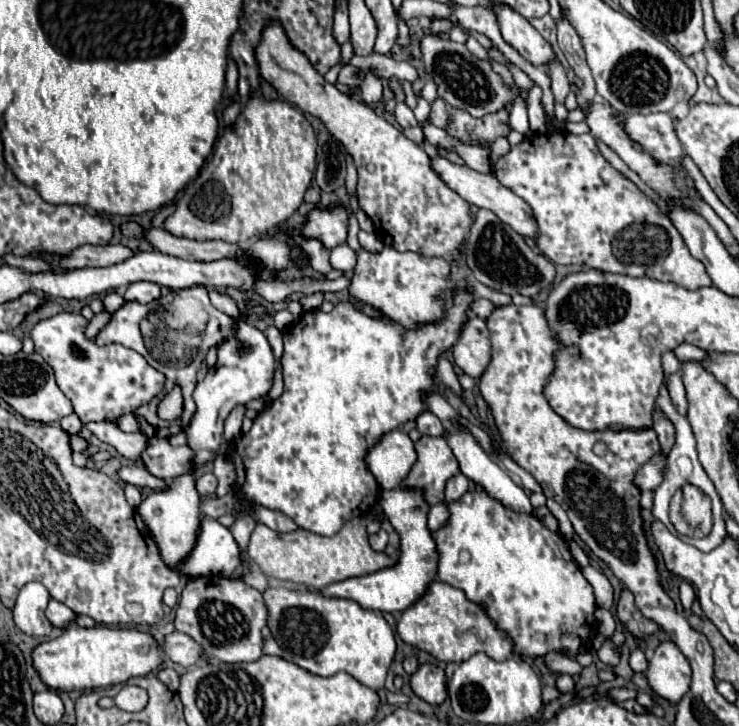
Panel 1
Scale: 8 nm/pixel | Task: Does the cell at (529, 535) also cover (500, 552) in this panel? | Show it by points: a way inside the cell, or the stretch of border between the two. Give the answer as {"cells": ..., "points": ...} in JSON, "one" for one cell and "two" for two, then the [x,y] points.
{"cells":"one","points":[[522,563]]}

